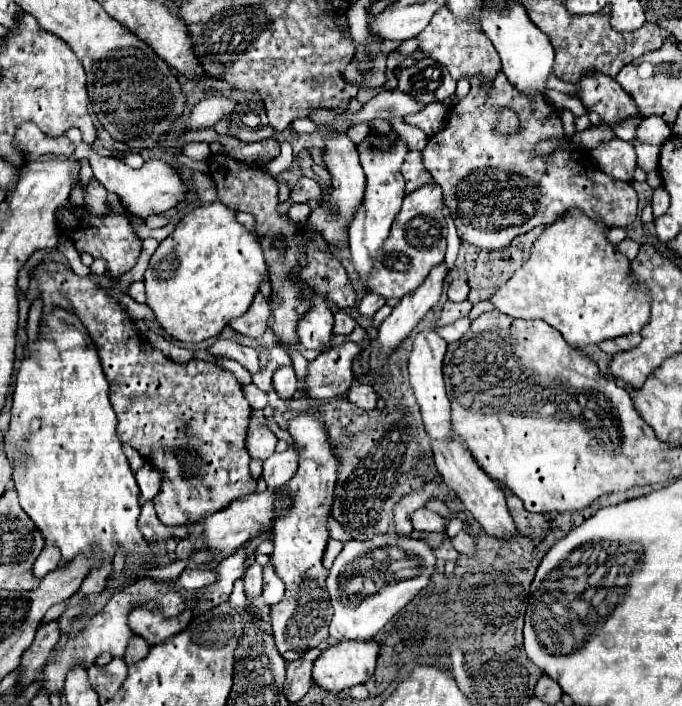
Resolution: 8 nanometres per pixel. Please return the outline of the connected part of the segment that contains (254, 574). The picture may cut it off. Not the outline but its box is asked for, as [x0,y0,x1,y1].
[242,562,264,600]

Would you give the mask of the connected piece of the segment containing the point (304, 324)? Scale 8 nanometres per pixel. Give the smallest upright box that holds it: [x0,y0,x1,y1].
[298,298,332,350]

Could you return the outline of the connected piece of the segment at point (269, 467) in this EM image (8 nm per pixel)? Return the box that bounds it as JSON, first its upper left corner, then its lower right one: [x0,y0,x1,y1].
[262,450,298,490]

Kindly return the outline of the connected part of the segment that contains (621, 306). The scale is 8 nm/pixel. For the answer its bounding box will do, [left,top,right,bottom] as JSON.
[488,210,650,350]

